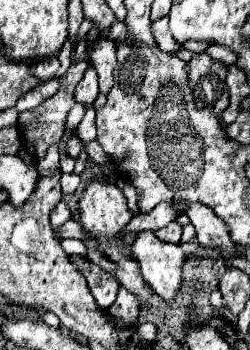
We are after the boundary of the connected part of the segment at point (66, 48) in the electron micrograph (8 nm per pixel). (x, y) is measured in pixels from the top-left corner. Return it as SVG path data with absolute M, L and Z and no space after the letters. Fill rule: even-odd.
M66 41L62 47L62 49L59 52L59 55L57 58L60 61L61 67L60 70L56 73L55 78L61 77L70 67L71 64L71 52L72 52L72 46L70 44L70 41Z

